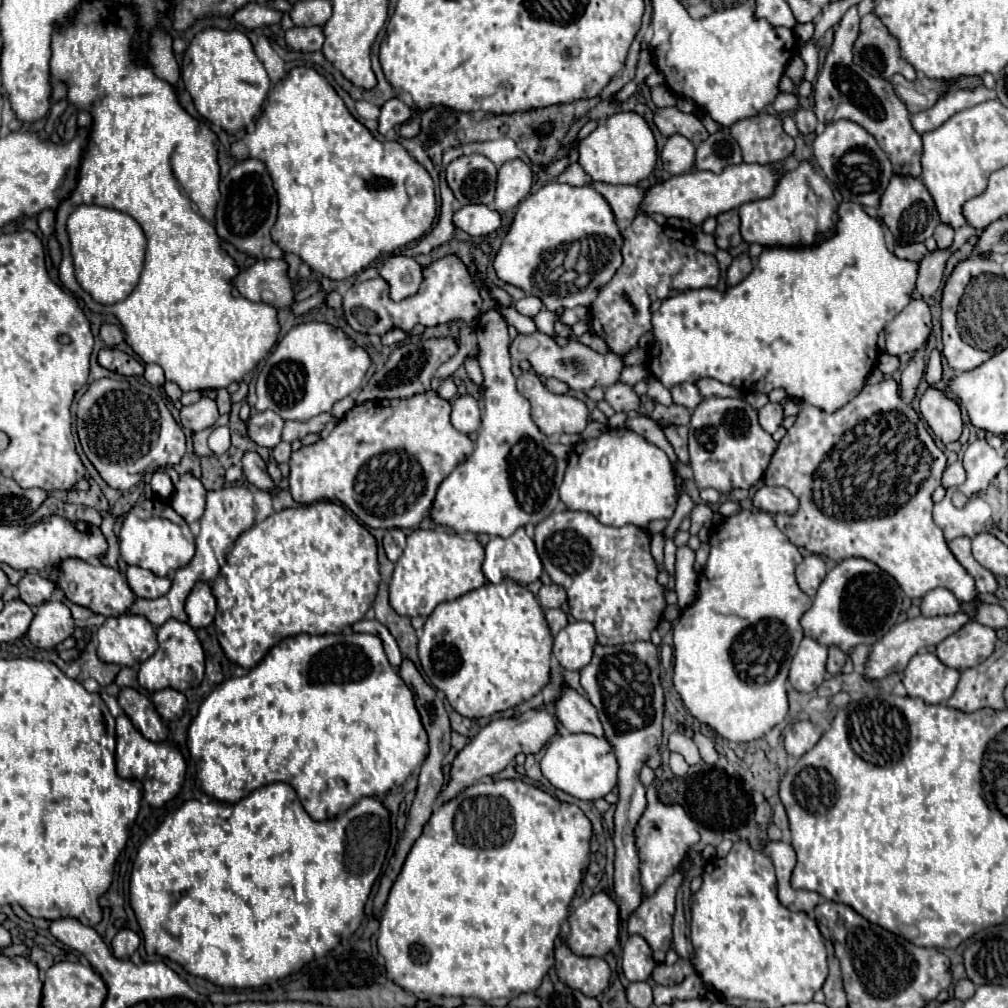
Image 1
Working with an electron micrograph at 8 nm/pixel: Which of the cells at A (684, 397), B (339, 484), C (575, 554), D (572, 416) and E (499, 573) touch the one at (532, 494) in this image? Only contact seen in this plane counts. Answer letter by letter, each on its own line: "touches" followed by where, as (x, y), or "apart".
A: apart
B: touches (448, 475)
C: touches (545, 518)
D: touches (530, 411)
E: touches (507, 536)

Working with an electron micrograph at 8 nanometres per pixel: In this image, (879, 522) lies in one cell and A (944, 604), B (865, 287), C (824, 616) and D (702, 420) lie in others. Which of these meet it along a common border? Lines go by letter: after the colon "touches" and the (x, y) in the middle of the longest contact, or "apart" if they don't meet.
A: touches (949, 591)
B: touches (839, 408)
C: touches (878, 566)
D: touches (769, 462)

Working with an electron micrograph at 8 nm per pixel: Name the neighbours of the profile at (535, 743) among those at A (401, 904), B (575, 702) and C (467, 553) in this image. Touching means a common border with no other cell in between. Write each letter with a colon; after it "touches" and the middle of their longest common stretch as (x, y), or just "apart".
A: touches (467, 787)
B: touches (554, 714)
C: apart

